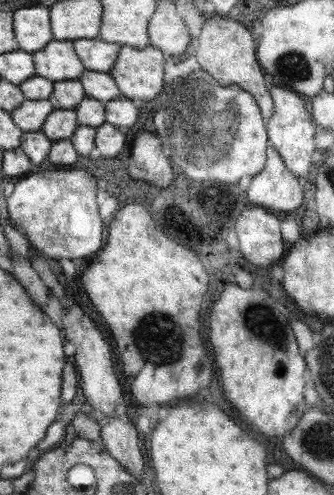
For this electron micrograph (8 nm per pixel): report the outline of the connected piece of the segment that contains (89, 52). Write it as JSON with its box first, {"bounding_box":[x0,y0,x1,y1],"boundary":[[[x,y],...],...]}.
{"bounding_box":[73,39,121,73],"boundary":[[[78,39],[73,41],[77,55],[84,62],[86,70],[109,73],[117,64],[121,44],[102,39]]]}

